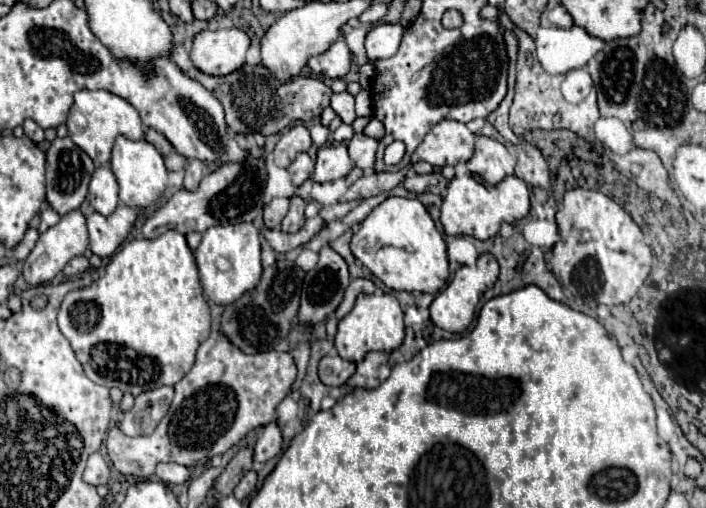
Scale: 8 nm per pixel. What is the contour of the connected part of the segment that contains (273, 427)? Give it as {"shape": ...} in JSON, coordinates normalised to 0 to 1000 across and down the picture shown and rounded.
{"shape":[[[378,835],[358,878],[358,909],[378,909],[398,886],[398,846],[392,835]]]}

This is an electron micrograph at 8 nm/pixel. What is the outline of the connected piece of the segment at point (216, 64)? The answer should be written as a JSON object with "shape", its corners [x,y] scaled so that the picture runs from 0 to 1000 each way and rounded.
{"shape":[[[339,55],[288,59],[273,79],[273,126],[299,150],[322,150],[347,126],[353,71]]]}

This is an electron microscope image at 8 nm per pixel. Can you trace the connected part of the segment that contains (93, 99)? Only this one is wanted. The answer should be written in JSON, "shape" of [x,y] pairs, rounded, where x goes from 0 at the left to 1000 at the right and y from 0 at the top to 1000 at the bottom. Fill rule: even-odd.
{"shape":[[[112,177],[106,185],[106,201],[95,232],[95,256],[98,256],[98,272],[115,295],[120,295],[135,323],[143,323],[143,327],[154,323],[157,291],[169,264],[186,276],[203,272],[203,240],[197,232],[197,220],[177,193],[149,177]]]}

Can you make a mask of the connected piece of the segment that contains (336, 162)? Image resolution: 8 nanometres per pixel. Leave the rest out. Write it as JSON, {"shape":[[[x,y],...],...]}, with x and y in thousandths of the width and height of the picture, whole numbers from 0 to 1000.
{"shape":[[[458,287],[449,299],[449,319],[446,319],[446,358],[472,358],[480,350],[489,350],[494,335],[500,331],[494,307],[492,307],[492,287]]]}

